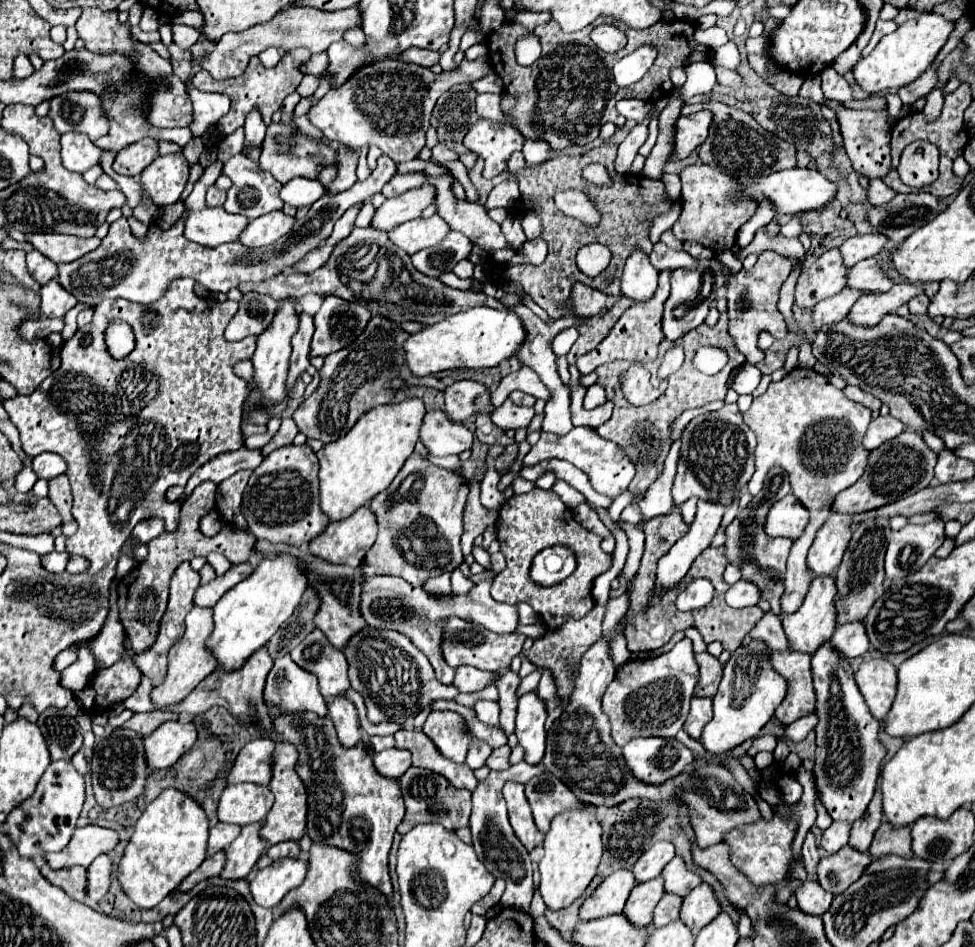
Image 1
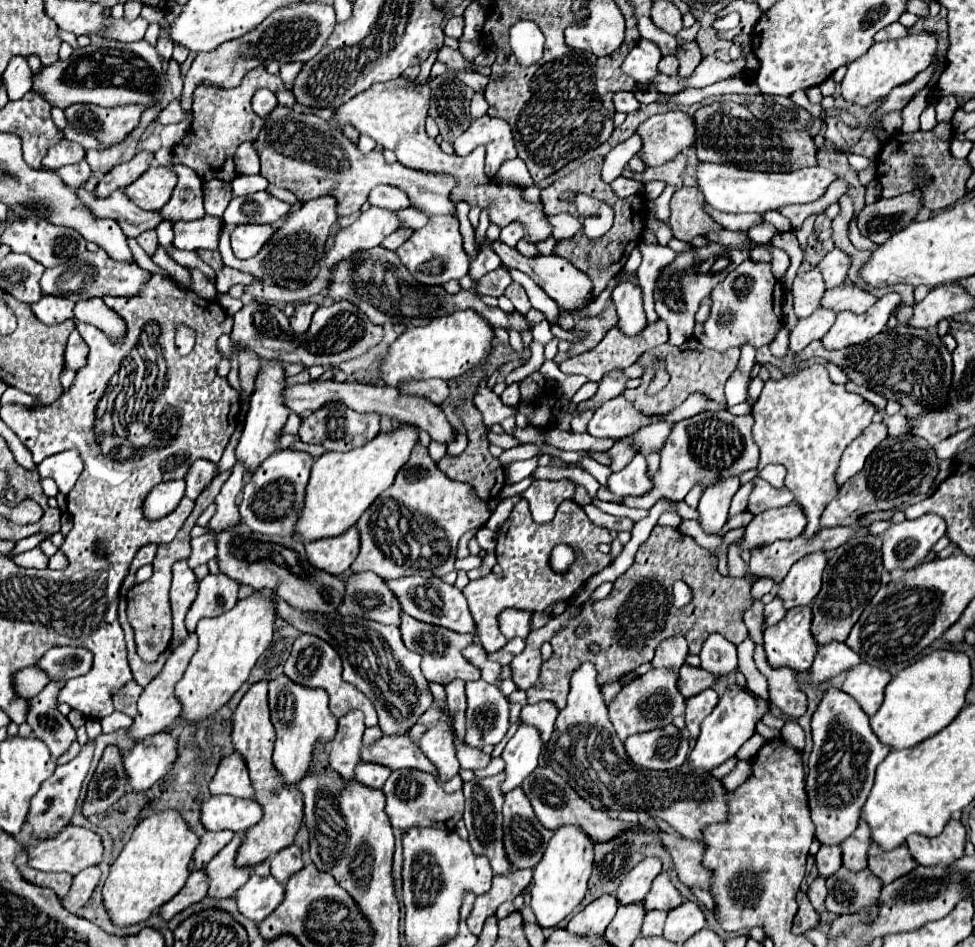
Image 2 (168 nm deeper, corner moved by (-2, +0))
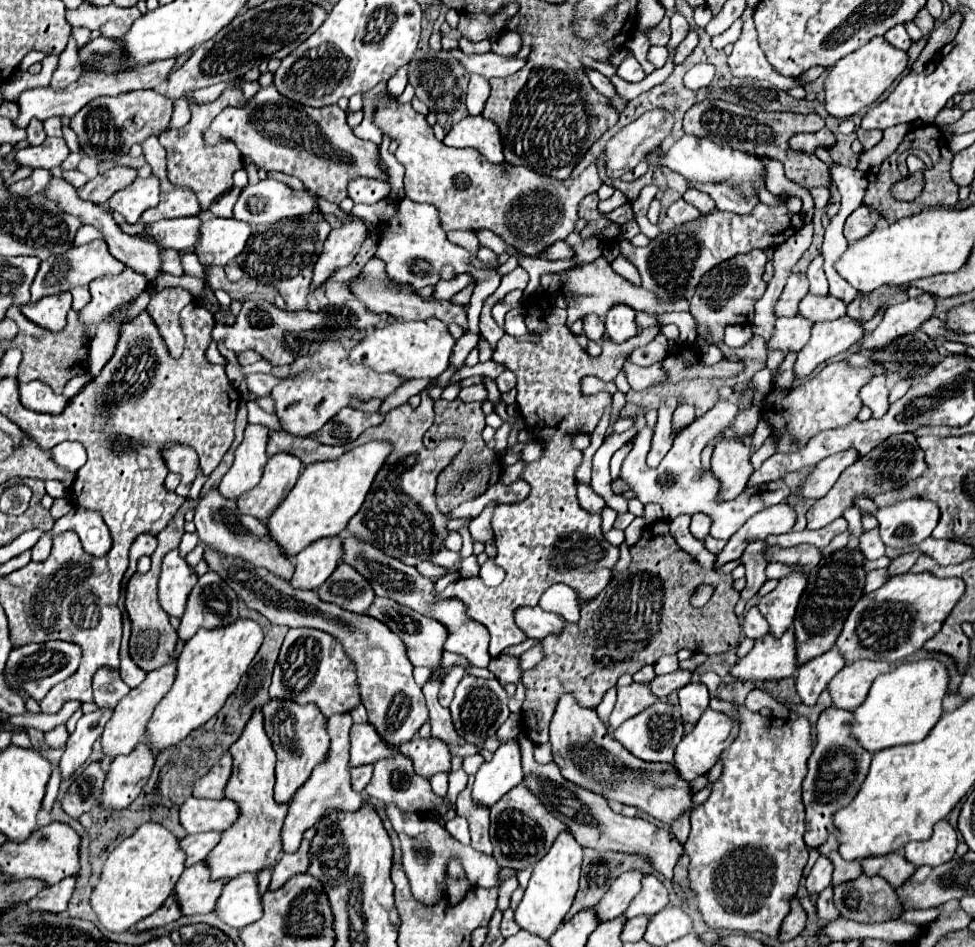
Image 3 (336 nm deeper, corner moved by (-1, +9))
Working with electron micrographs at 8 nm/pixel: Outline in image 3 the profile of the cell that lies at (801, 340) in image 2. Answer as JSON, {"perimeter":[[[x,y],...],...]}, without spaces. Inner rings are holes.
{"perimeter":[[[801,315],[781,317],[775,321],[775,333],[769,341],[769,347],[781,351],[801,351],[803,345],[809,341],[809,331],[813,323],[809,319],[801,319]]]}

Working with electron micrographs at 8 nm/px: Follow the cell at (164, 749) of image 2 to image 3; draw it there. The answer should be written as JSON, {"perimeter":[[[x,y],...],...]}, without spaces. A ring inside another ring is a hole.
{"perimeter":[[[149,741],[139,743],[129,755],[119,755],[113,759],[101,803],[111,809],[127,807],[145,787],[149,775],[153,773],[155,755],[149,751]]]}

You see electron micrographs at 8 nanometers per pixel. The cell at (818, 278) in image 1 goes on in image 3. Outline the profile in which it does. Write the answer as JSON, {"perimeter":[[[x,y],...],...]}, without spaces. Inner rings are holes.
{"perimeter":[[[793,273],[787,279],[785,291],[779,299],[779,303],[775,305],[775,313],[777,317],[791,317],[797,315],[797,305],[801,303],[801,299],[809,293],[809,279],[805,273]]]}

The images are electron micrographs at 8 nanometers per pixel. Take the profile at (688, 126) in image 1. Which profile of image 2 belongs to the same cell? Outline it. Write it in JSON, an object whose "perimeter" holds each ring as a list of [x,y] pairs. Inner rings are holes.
{"perimeter":[[[680,110],[650,116],[636,128],[642,138],[638,156],[646,166],[660,166],[672,160],[694,142],[694,122]]]}

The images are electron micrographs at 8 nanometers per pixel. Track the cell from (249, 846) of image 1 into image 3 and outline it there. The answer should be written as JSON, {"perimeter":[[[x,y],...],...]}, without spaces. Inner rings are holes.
{"perimeter":[[[205,861],[187,867],[175,885],[175,895],[183,909],[183,915],[213,911],[221,895],[221,887],[225,887],[225,883],[227,879],[209,879],[209,869],[205,867]]]}

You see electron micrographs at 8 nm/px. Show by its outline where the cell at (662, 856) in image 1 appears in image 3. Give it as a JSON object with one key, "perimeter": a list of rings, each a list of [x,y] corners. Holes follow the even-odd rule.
{"perimeter":[[[625,871],[625,875],[619,875],[611,883],[603,899],[595,905],[599,921],[609,921],[625,913],[637,891],[641,891],[641,879],[643,879],[641,871]]]}

